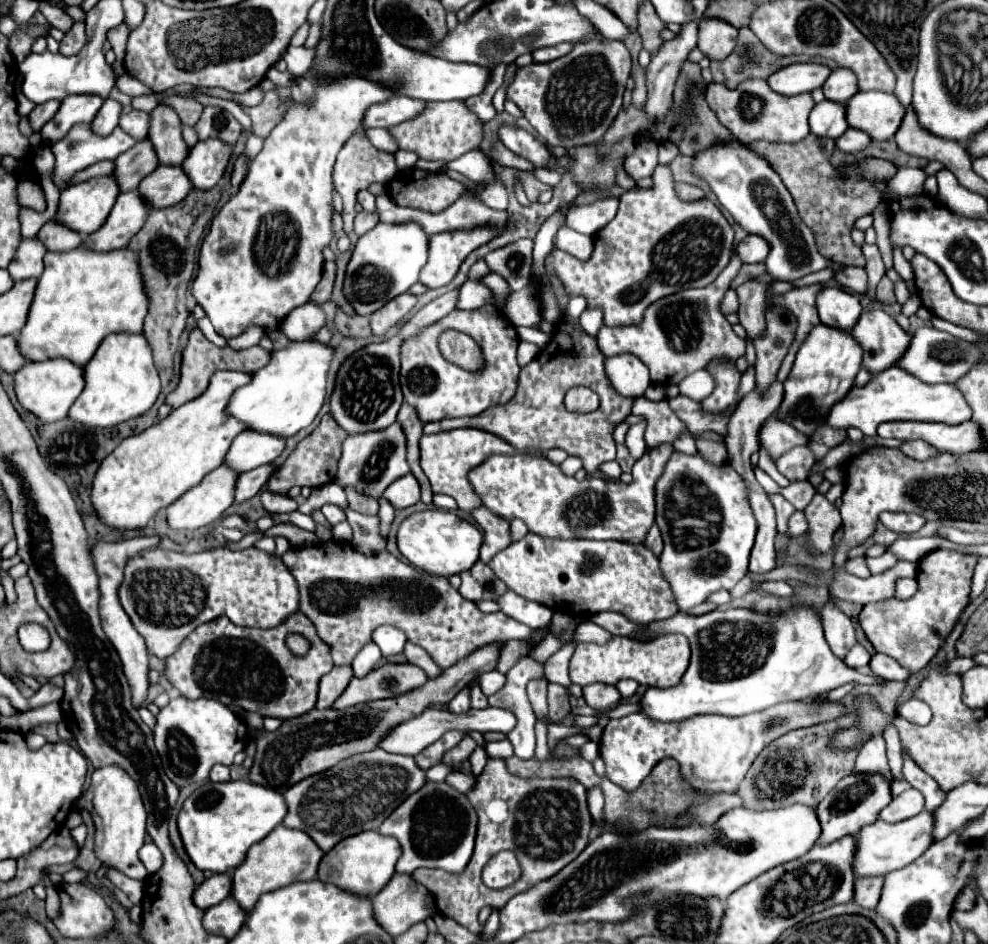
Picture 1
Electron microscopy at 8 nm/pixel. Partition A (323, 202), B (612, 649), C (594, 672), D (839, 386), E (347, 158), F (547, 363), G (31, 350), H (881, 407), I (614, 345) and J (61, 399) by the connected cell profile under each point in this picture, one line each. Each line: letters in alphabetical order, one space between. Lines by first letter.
A
B C
D
E
F
G
H
I
J

